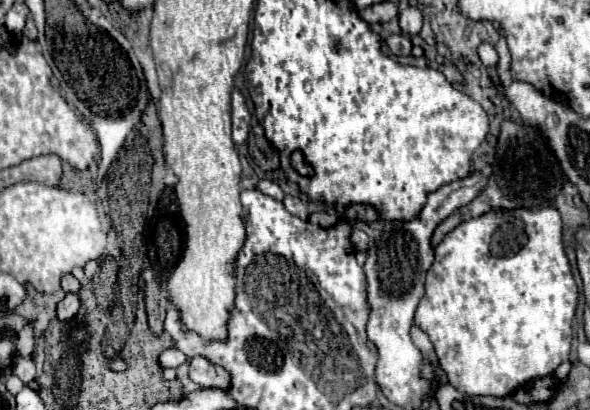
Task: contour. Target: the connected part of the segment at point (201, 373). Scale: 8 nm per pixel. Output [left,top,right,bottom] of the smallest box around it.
[190,356,230,390]

